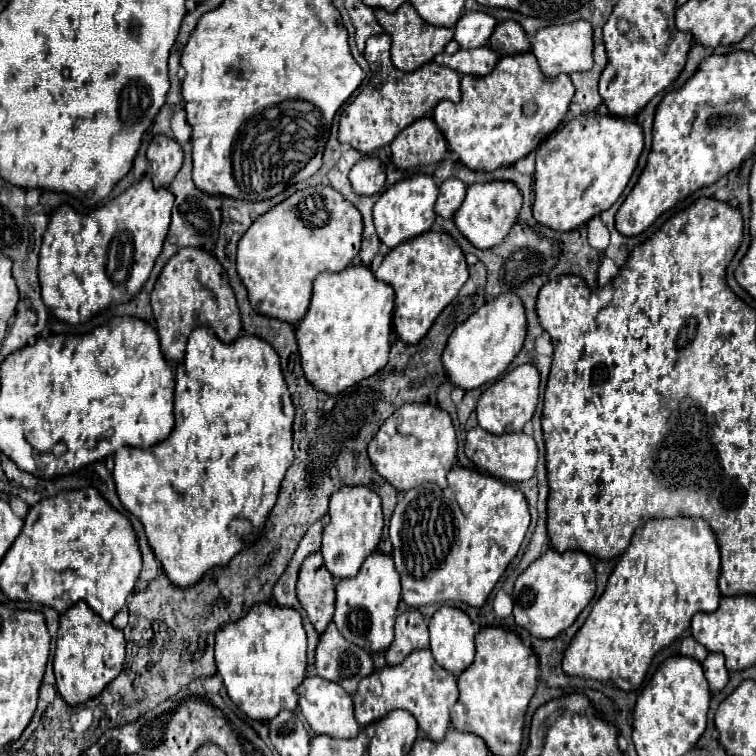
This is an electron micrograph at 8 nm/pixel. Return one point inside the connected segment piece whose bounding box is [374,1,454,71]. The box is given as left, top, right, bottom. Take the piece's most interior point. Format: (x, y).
(414, 42)

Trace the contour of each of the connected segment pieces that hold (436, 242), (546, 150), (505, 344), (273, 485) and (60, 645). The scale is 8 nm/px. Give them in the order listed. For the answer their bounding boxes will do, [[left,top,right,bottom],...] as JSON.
[[374,231,468,345],[532,113,644,231],[442,293,524,391],[112,327,294,589],[54,601,126,707]]

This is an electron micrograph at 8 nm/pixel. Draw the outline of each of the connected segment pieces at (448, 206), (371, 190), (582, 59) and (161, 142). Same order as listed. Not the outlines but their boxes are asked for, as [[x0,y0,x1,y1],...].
[[436,179,466,217],[350,157,386,195],[532,21,592,77],[148,135,184,189]]

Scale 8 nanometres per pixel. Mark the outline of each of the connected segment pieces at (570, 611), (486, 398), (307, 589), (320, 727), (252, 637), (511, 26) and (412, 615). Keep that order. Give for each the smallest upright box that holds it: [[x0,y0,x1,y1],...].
[[512,549,596,639],[476,365,540,435],[296,551,334,635],[296,677,360,739],[216,605,306,721],[488,21,530,55],[386,609,428,665]]

